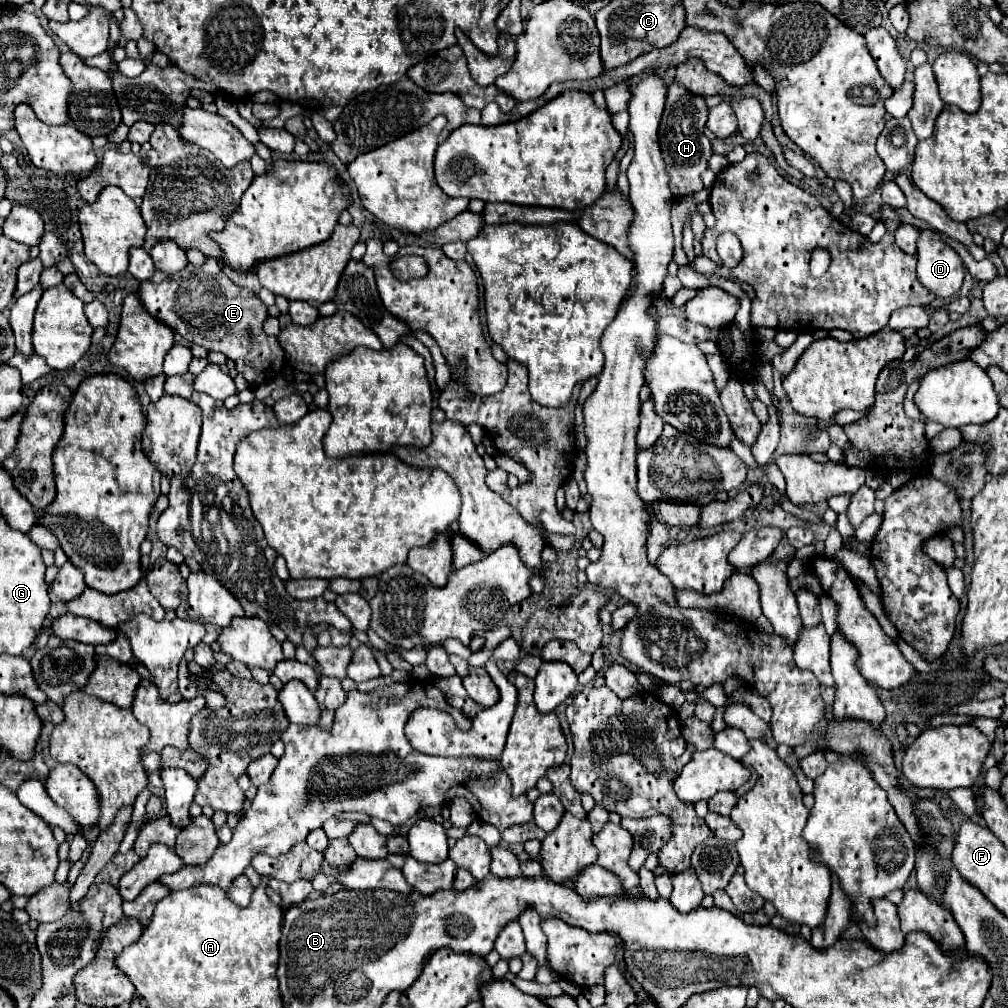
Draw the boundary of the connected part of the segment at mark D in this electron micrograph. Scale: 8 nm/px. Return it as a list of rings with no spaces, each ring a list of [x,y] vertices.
[[[930,229],[920,231],[918,241],[918,279],[938,297],[954,297],[964,281],[966,269],[960,255],[944,245]]]

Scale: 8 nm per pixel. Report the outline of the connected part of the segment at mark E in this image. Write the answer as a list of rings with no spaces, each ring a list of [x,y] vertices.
[[[206,257],[202,265],[188,263],[180,273],[172,275],[156,269],[148,281],[140,283],[138,297],[154,319],[180,333],[192,345],[220,351],[232,359],[250,387],[262,385],[270,375],[280,373],[284,367],[284,351],[278,339],[266,335],[262,329],[268,307],[258,295],[232,283],[214,257]]]

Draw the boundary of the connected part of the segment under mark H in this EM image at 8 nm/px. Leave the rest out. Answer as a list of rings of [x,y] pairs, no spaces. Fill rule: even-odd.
[[[676,83],[668,87],[666,109],[662,115],[662,125],[660,125],[660,145],[666,159],[666,169],[672,177],[672,193],[676,197],[692,195],[704,189],[700,175],[702,171],[706,171],[708,157],[712,155],[712,145],[708,137],[704,135],[706,117],[708,117],[708,107],[704,103],[704,97],[696,97]]]

